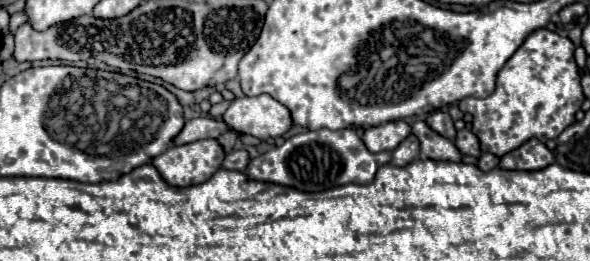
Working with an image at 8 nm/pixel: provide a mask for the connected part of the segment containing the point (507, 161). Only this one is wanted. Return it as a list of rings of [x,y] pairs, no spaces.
[[[536,138],[524,142],[520,148],[500,158],[504,170],[542,170],[554,162],[554,154]]]

